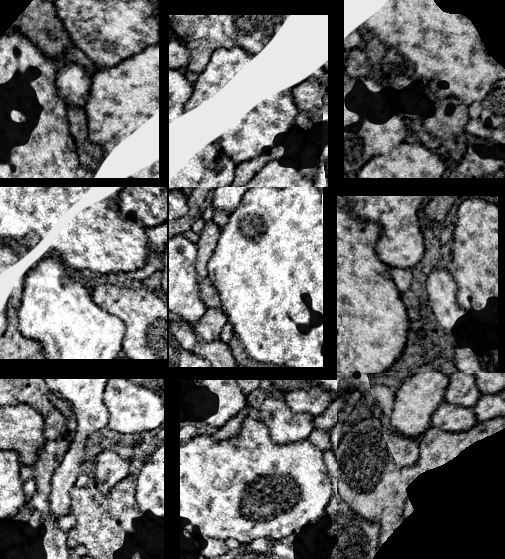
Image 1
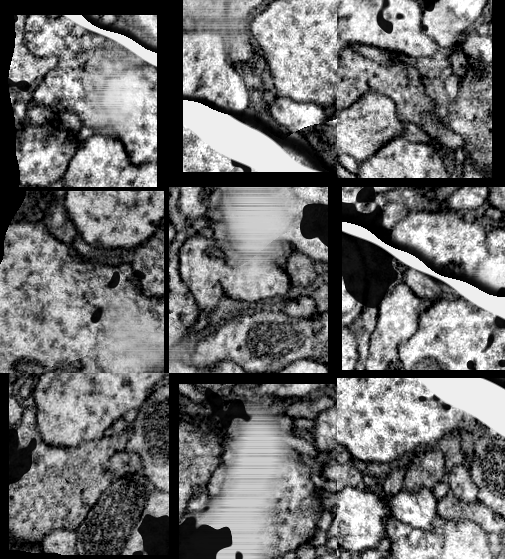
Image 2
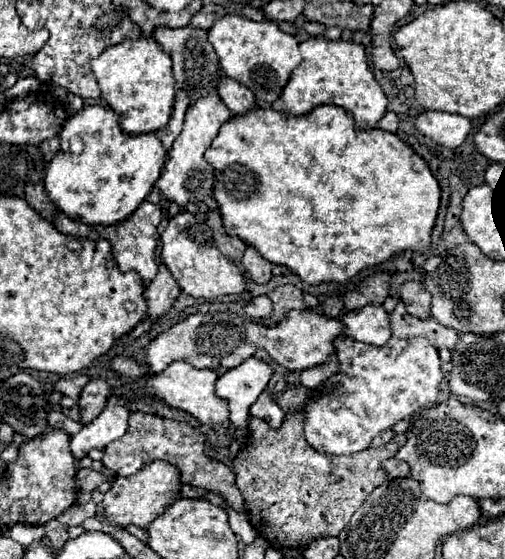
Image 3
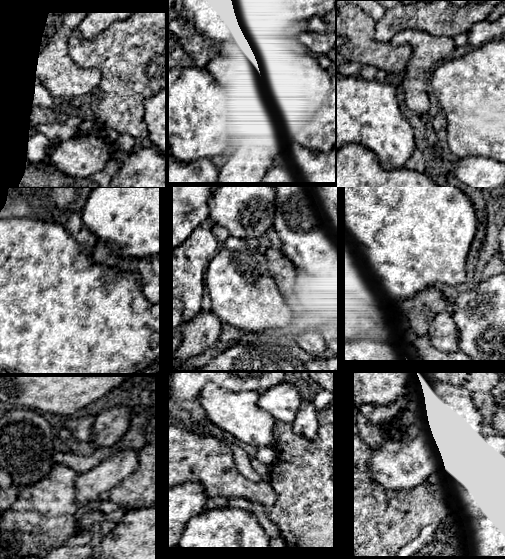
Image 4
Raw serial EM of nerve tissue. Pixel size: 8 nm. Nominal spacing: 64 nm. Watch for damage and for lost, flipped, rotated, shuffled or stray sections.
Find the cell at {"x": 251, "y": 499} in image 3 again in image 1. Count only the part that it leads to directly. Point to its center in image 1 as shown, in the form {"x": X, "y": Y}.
{"x": 114, "y": 530}

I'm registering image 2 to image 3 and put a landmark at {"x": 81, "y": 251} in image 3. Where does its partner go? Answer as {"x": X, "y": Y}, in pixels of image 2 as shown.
{"x": 104, "y": 274}

